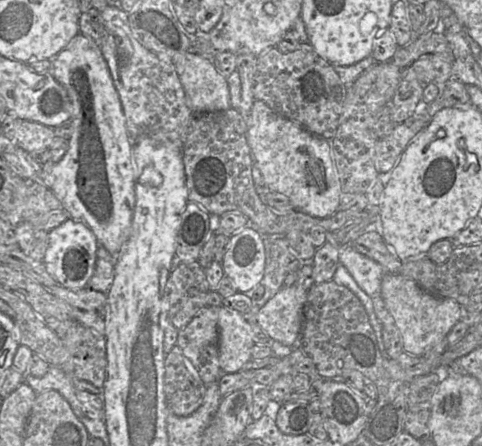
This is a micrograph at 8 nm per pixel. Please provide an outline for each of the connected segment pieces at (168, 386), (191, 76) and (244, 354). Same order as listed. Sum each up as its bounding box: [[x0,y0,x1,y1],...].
[[164,345,206,416],[172,52,231,113],[217,307,255,373]]

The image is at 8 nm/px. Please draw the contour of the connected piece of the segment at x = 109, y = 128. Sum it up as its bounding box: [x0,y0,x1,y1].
[40,33,136,256]

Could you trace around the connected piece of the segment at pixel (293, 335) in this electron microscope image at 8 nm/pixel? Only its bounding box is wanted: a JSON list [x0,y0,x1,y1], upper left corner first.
[256,285,308,348]

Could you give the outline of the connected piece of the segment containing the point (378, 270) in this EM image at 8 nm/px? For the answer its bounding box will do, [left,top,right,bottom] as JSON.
[339,244,387,297]

